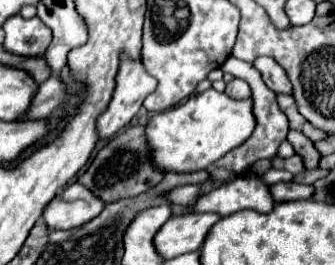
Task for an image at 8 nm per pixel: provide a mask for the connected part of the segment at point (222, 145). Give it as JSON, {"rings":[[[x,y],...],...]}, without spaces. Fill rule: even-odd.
{"rings":[[[208,89],[200,95],[192,95],[186,103],[166,109],[162,113],[156,113],[148,125],[146,125],[146,139],[152,145],[152,159],[154,165],[162,171],[198,171],[198,169],[208,169],[214,161],[224,157],[228,151],[234,147],[242,145],[254,131],[256,127],[256,117],[252,113],[252,99],[232,99],[226,93],[218,93],[216,89]]]}

